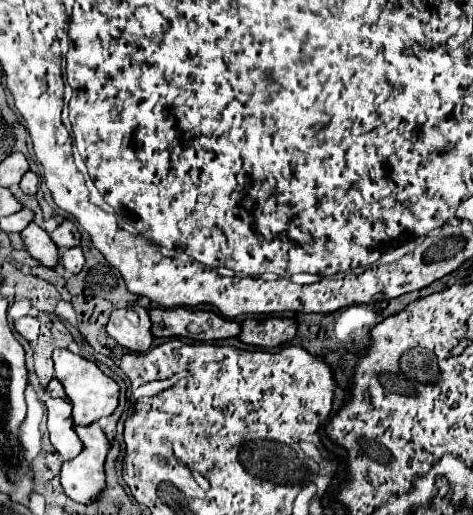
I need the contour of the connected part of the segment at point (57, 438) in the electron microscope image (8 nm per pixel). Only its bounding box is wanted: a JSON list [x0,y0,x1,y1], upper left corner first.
[47,399,83,461]

